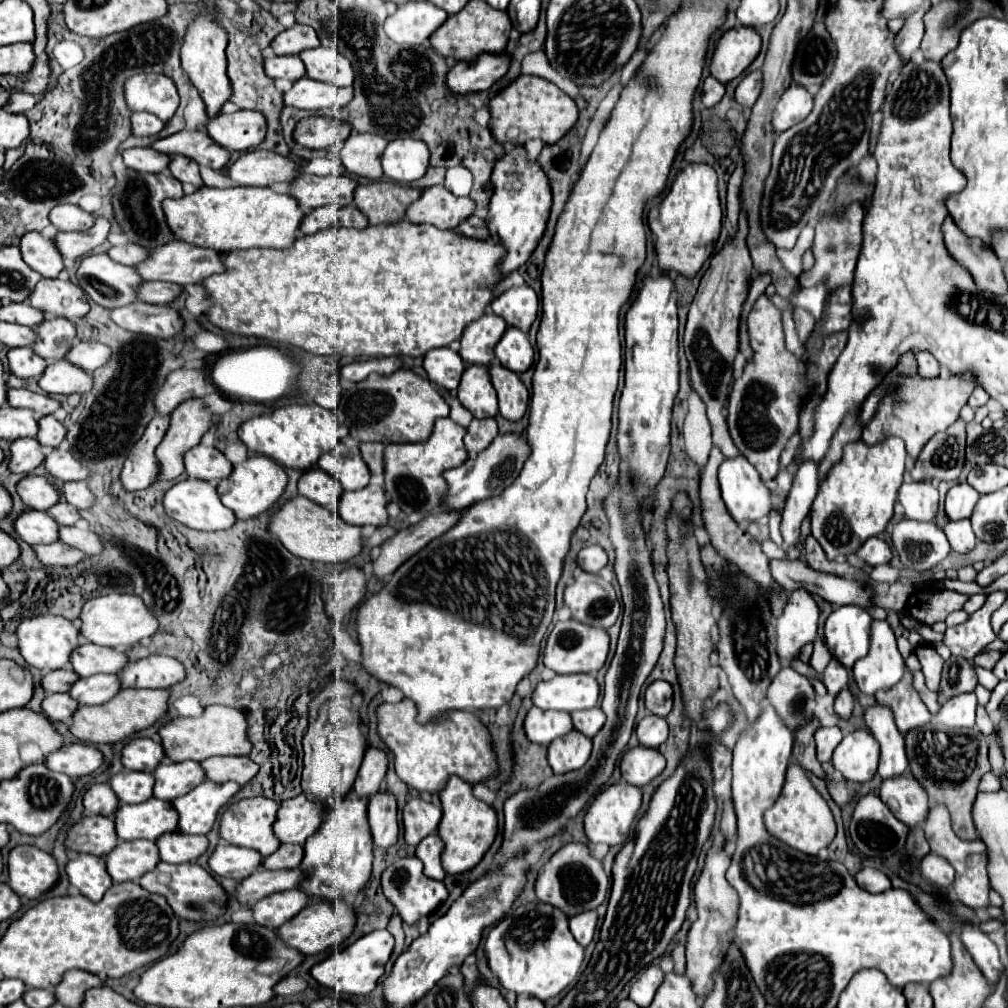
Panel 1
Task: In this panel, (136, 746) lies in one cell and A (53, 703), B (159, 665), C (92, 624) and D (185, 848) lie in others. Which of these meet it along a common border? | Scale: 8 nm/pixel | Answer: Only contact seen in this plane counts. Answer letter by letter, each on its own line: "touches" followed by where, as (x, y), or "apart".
A: apart
B: apart
C: apart
D: apart

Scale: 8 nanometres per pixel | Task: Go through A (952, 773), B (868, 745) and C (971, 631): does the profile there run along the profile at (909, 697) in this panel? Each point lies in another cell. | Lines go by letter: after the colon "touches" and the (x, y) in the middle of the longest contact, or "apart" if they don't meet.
A: touches (918, 726)
B: apart
C: apart

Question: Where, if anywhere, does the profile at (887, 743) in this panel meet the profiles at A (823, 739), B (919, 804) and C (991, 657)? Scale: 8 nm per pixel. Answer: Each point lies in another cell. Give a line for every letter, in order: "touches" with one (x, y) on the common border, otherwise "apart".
A: apart
B: touches (894, 775)
C: apart

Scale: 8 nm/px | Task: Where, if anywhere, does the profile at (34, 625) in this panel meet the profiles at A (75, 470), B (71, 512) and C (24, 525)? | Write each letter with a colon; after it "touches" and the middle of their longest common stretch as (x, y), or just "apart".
A: apart
B: apart
C: apart

